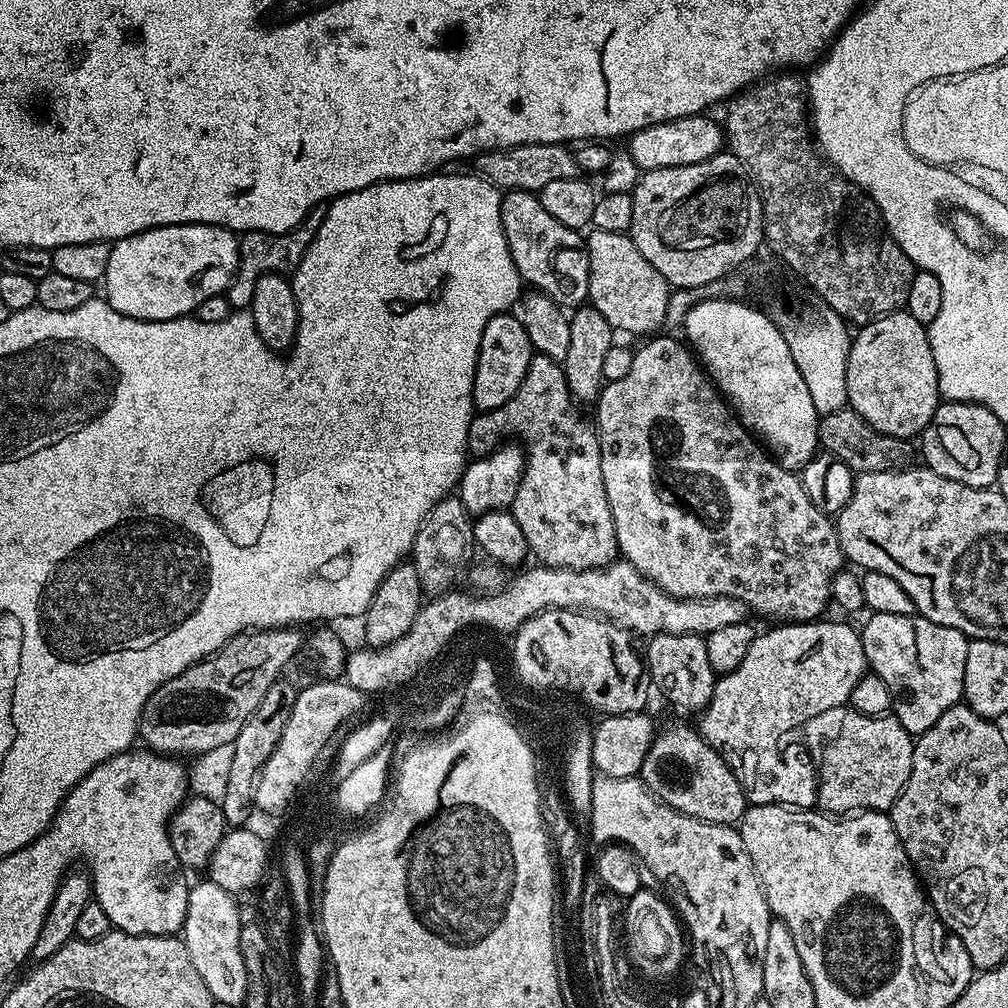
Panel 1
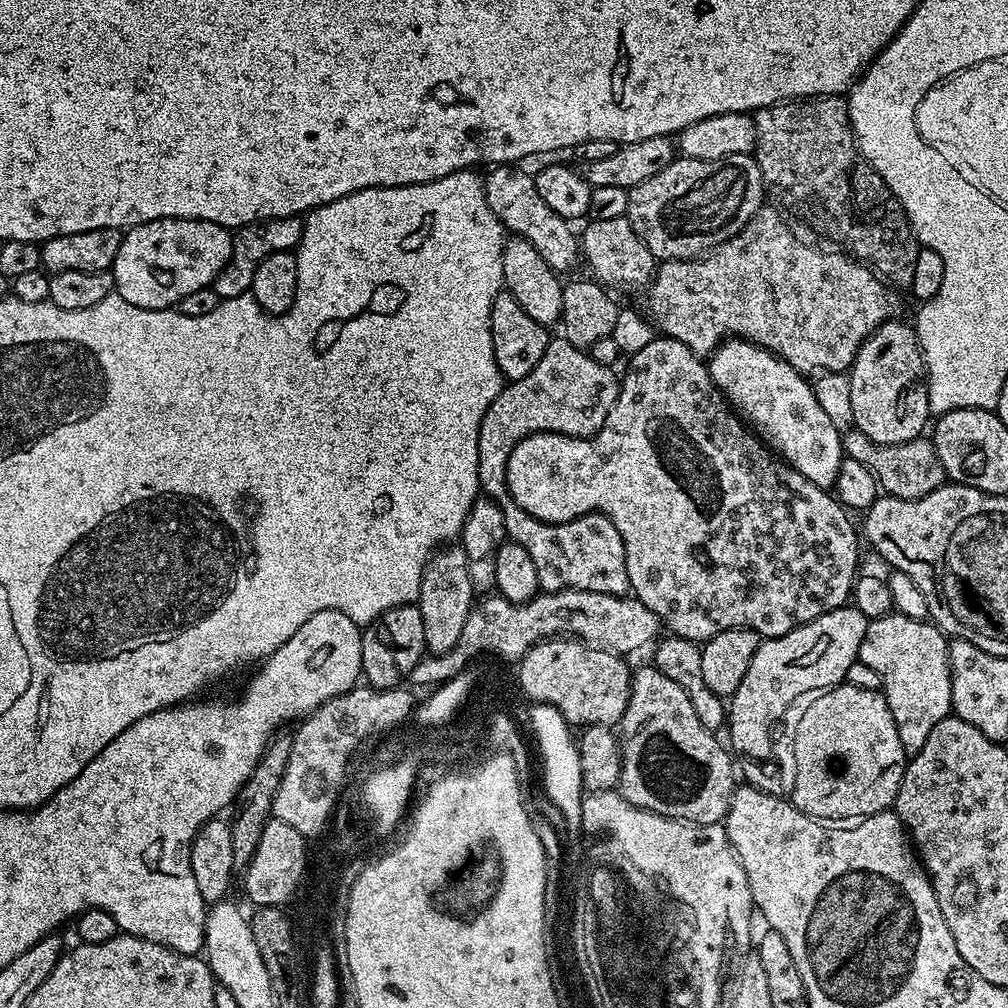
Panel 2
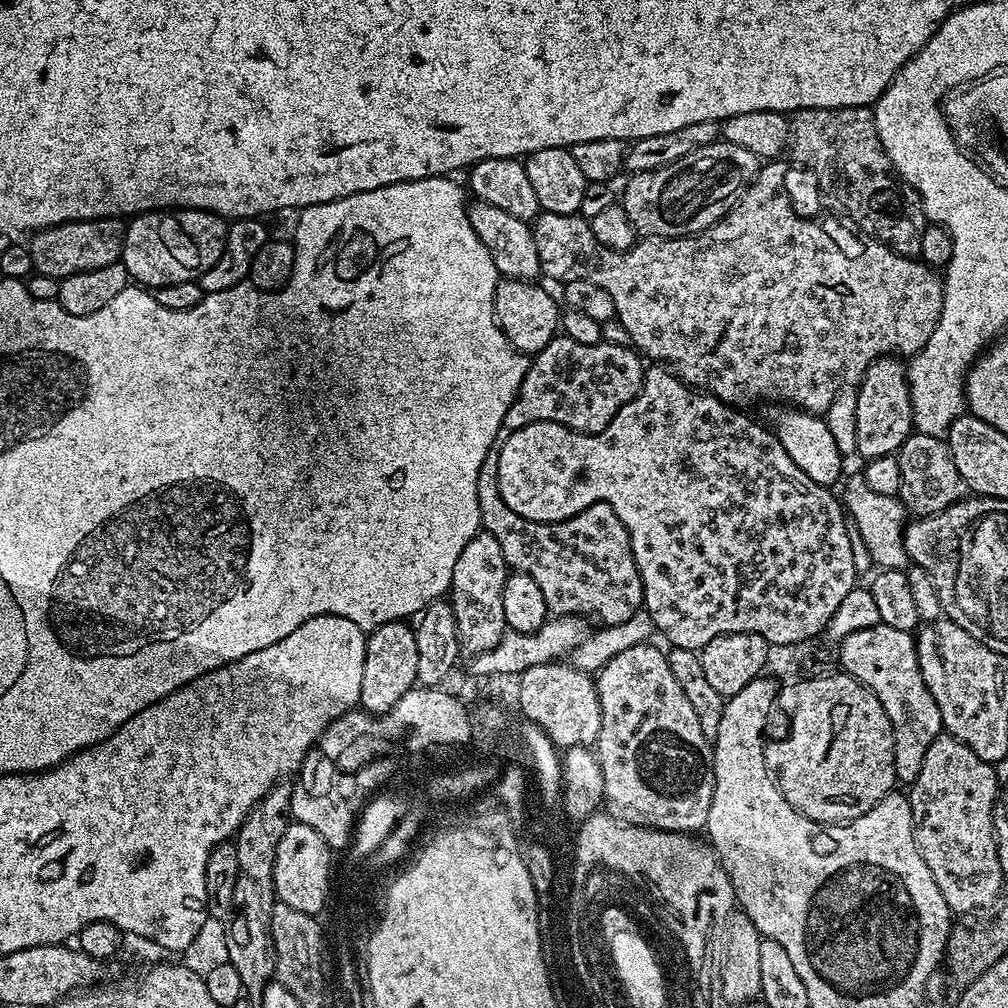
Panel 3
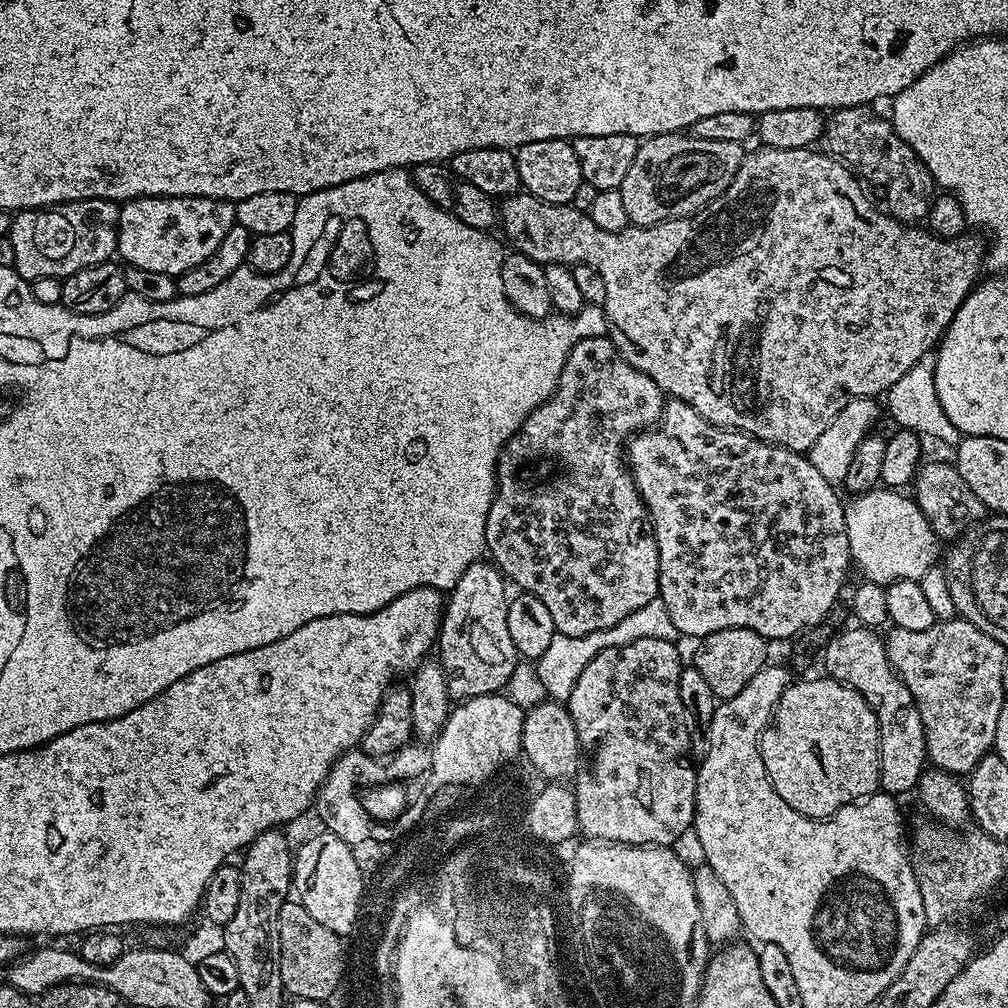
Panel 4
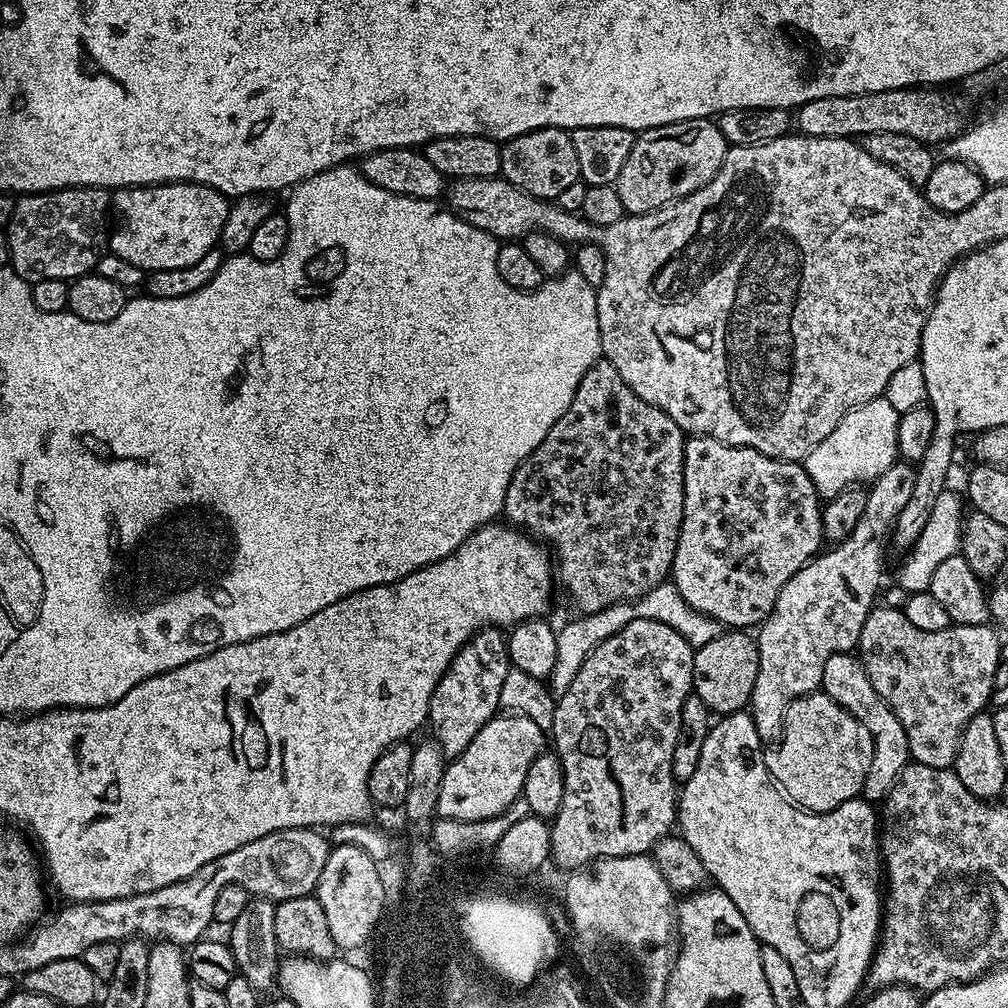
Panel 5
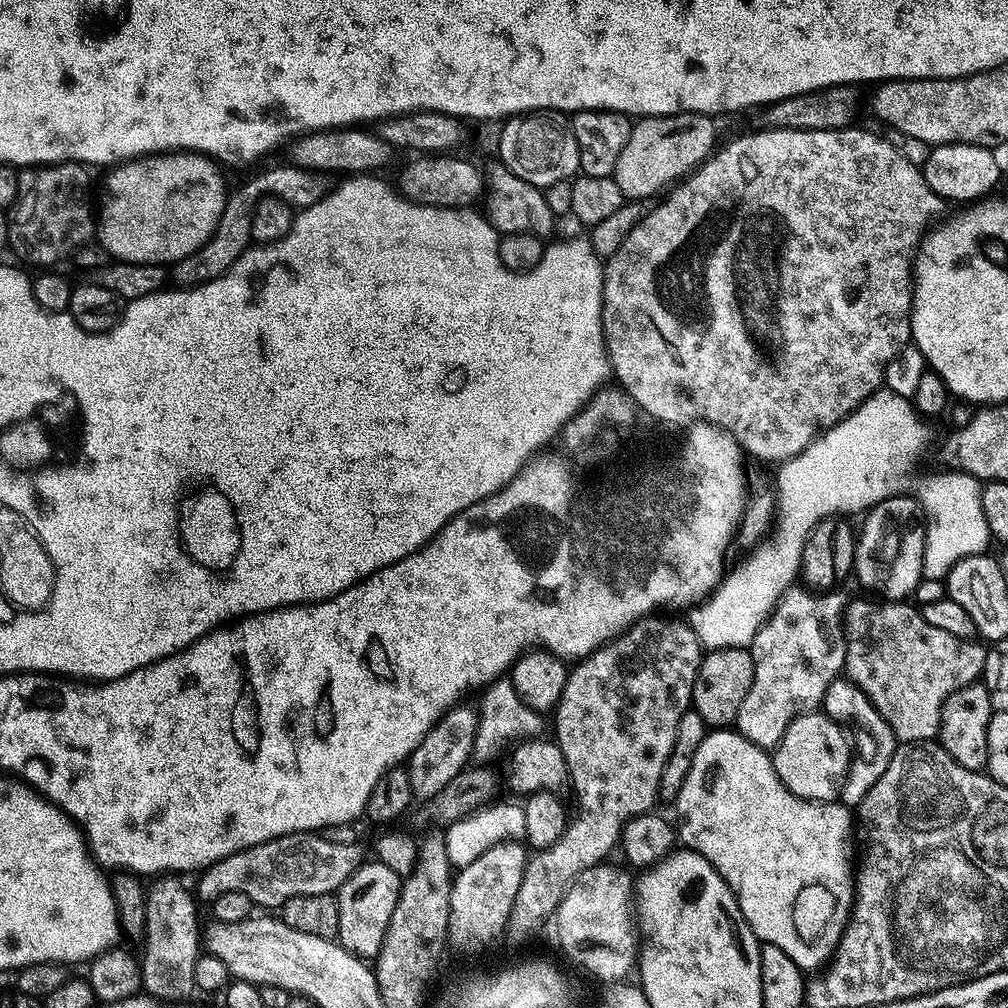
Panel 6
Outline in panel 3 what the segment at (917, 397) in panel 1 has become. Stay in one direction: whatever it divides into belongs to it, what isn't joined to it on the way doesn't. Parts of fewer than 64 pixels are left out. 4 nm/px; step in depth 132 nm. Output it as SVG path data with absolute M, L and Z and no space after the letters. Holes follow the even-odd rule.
M881 358L866 370L864 379L856 388L858 398L858 442L856 443L856 456L869 462L879 456L899 453L908 436L914 432L912 427L912 403L908 397L908 373L905 365L896 358Z

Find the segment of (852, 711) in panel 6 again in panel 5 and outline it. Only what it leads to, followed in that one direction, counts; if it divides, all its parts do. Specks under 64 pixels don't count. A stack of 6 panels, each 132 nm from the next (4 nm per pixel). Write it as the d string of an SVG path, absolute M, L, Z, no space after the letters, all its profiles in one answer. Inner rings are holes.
M839 652L826 661L826 666L822 669L820 688L859 722L867 739L868 736L872 739L872 756L870 752L866 760L862 796L863 799L873 802L883 801L889 790L895 786L904 767L910 762L908 739L906 730L902 730L902 722L898 722L894 710L890 710L878 690L874 690L859 655L852 652Z

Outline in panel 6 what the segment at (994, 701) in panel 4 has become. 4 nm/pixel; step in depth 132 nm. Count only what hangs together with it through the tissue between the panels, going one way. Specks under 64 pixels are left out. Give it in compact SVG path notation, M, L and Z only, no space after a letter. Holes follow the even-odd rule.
M858 600L847 605L844 634L848 645L843 671L874 702L897 741L935 741L940 734L944 703L954 692L983 677L988 648L983 643L975 644L975 639L963 640L930 626L923 611L911 603L879 603Z

